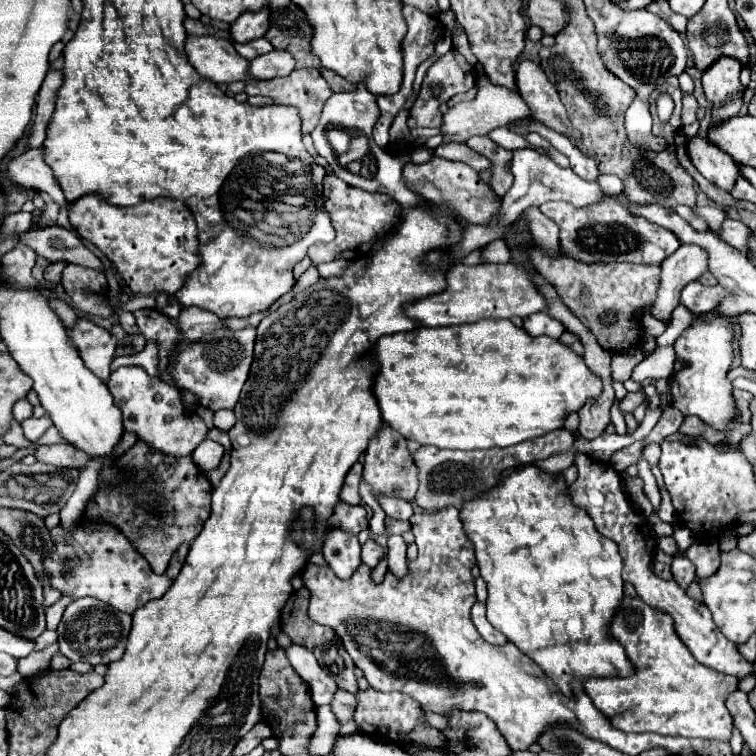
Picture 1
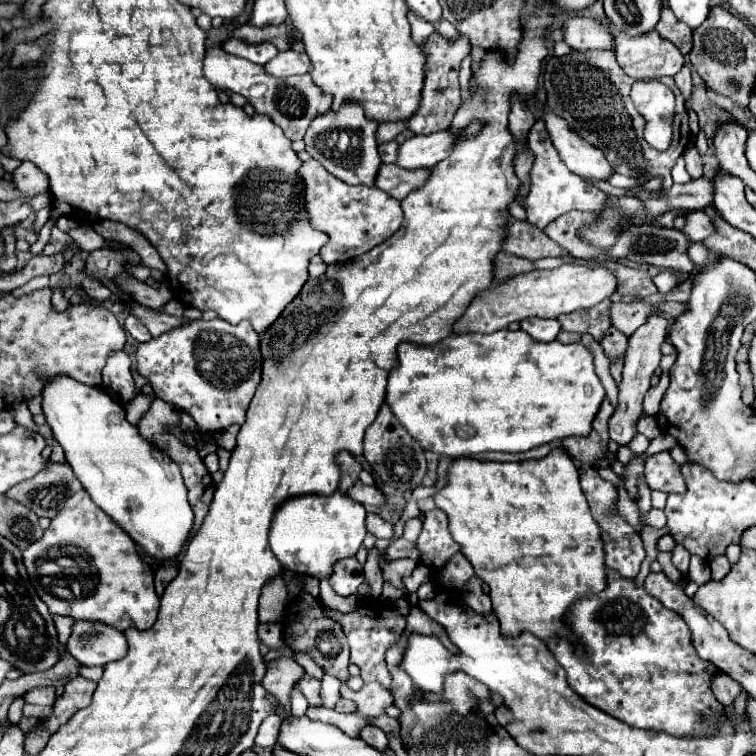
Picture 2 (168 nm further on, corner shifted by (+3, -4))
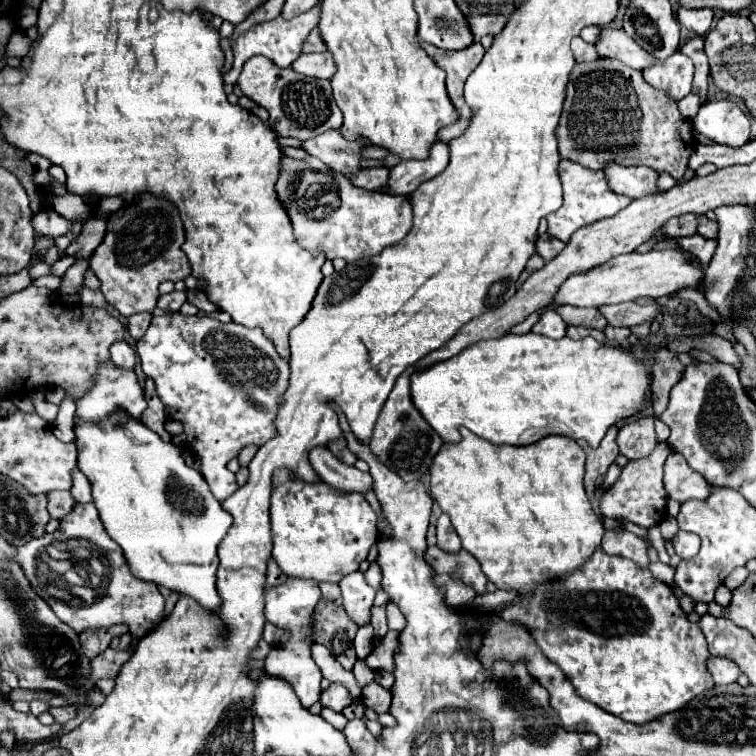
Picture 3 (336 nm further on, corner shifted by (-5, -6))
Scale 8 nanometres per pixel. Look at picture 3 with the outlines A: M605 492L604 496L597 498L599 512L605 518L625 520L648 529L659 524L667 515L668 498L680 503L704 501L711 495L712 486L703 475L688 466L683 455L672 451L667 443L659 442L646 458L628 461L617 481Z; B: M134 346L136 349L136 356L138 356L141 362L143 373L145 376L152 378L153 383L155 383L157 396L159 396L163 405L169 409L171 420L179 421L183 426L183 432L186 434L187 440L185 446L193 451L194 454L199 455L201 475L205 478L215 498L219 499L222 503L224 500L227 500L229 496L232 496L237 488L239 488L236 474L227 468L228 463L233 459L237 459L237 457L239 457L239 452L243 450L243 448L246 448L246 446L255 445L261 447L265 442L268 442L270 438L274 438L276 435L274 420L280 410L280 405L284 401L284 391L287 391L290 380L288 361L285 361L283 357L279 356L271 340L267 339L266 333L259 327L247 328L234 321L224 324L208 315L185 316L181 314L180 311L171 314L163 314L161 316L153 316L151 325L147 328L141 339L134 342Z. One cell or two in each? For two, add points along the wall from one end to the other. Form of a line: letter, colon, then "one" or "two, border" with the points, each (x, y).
A: two, border (671, 450), (663, 465), (663, 486), (668, 497)
B: one

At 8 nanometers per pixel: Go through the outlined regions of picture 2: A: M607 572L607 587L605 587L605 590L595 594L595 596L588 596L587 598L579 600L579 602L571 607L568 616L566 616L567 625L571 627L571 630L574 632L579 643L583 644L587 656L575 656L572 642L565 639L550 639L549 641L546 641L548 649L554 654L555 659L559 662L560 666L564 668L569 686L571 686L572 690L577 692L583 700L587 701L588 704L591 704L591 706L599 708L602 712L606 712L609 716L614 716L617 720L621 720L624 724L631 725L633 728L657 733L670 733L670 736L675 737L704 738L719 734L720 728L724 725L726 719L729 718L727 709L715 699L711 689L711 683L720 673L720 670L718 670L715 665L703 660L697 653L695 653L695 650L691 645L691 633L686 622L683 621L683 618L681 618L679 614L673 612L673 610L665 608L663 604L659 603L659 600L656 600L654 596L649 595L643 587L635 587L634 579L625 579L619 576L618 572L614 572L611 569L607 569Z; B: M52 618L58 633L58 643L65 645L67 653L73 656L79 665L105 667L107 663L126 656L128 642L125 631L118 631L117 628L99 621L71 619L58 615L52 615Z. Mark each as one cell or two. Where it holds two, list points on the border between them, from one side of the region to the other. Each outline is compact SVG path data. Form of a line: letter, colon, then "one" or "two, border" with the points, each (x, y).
A: one
B: two, border (74, 619), (70, 632), (64, 644)

